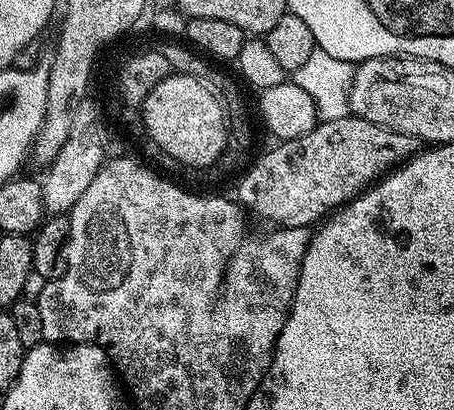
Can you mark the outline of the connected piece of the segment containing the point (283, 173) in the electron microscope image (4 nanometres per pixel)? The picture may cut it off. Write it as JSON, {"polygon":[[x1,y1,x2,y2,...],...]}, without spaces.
{"polygon":[[348,117,346,119,325,119,322,120,312,131,305,133,301,137,293,137,292,139,284,139,274,144,276,147,272,151,267,151,243,176,239,179,239,195,237,194,237,202,244,212,256,215,259,219,264,219,267,225,275,227,306,227,318,224,328,213,341,207,348,200,355,198,364,189,371,186,376,179,382,179,388,171,399,166,400,163,411,158,417,151,417,140,408,135,401,133,393,133,389,129,385,129,381,125,373,125,369,121,358,117]]}

